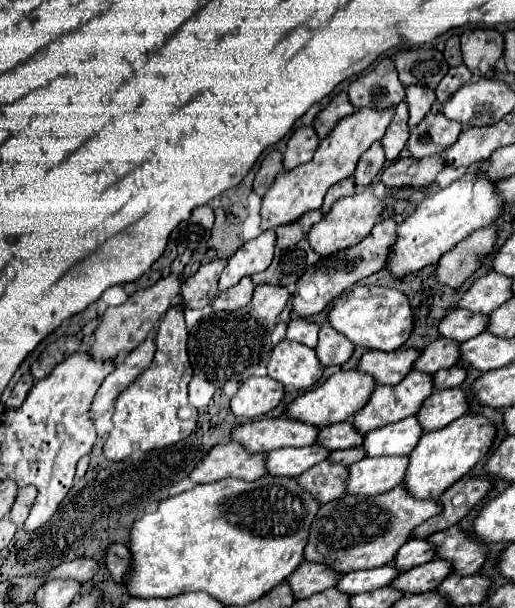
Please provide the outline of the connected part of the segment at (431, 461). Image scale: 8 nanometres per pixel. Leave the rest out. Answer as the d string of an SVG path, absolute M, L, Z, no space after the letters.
M463 415L443 429L423 433L409 455L409 465L403 477L407 493L415 499L435 499L445 487L459 481L477 461L481 461L495 439L495 427L481 415Z

